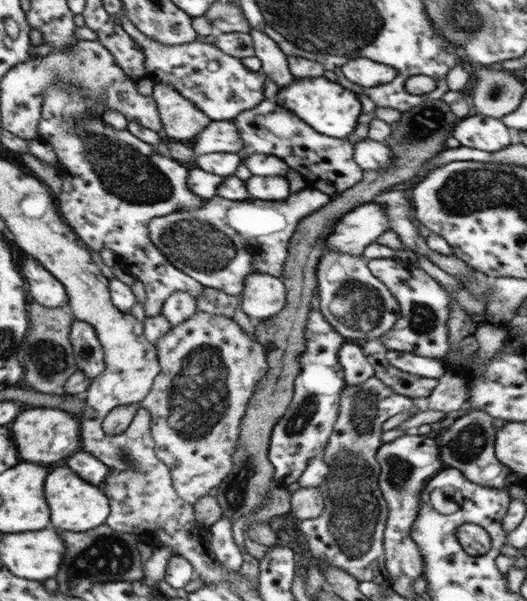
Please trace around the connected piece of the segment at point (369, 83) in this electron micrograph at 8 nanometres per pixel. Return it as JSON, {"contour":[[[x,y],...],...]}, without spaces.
{"contour":[[[365,57],[353,59],[341,67],[343,67],[343,73],[349,81],[363,87],[375,87],[389,83],[397,77],[397,70],[394,67],[375,63],[375,61],[365,59]]]}

